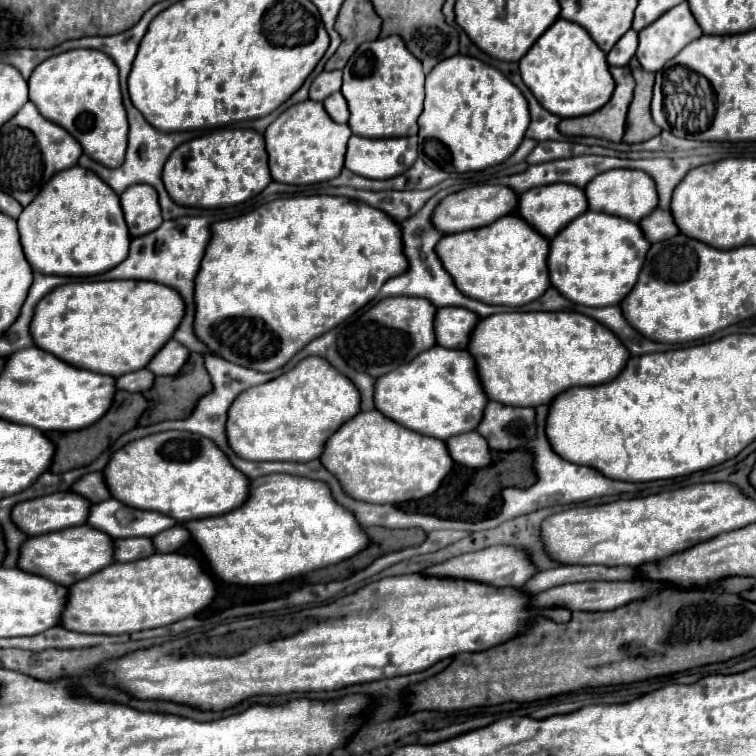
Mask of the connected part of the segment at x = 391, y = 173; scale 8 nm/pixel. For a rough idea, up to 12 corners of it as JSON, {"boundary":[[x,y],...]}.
{"boundary":[[352,135],[346,169],[390,179],[418,157],[418,137]]}

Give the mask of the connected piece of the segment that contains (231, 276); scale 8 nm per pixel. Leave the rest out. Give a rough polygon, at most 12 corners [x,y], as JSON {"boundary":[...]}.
{"boundary":[[348,197],[212,223],[194,331],[284,367],[406,273]]}

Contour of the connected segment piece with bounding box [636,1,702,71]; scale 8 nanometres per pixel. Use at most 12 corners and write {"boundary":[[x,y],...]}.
{"boundary":[[680,3],[640,33],[636,57],[658,71],[690,41],[700,25]]}

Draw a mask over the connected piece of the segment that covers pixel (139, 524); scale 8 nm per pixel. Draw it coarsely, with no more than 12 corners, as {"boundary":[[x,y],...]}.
{"boundary":[[116,499],[92,505],[88,525],[122,537],[156,537],[176,521]]}

